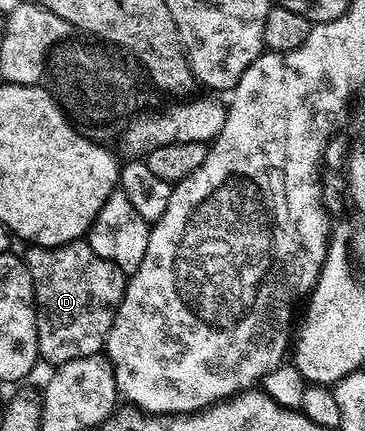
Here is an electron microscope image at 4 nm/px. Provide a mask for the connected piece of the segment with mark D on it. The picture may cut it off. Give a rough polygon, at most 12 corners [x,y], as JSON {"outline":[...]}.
{"outline":[[87,241],[30,246],[37,354],[104,352],[127,277]]}

